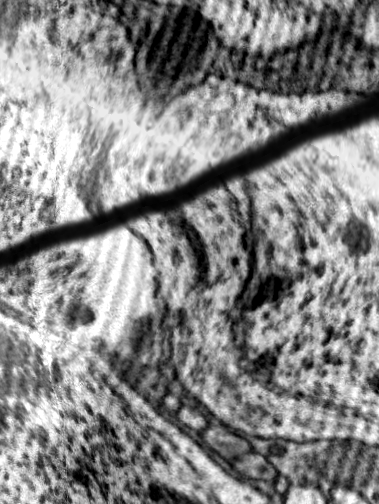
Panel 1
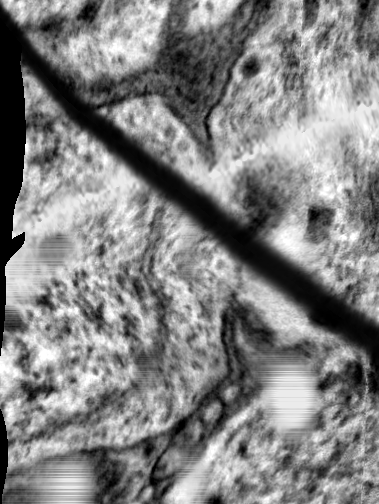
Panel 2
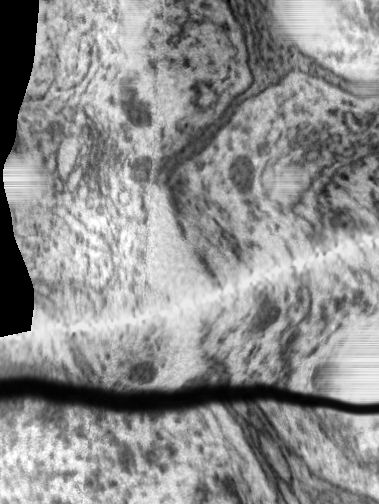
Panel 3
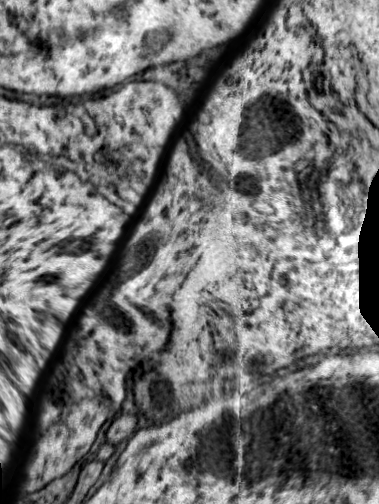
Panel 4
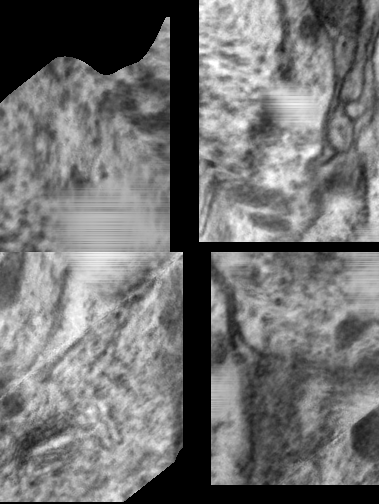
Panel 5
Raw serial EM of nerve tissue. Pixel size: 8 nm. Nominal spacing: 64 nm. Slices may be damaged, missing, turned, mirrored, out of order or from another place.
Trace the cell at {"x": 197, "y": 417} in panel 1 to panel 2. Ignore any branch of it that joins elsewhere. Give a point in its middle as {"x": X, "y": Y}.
{"x": 212, "y": 413}

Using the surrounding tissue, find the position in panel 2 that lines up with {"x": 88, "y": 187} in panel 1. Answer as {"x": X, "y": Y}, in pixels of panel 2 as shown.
{"x": 258, "y": 206}

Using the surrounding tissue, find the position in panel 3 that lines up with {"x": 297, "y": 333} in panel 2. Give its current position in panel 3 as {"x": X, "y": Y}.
{"x": 164, "y": 381}

